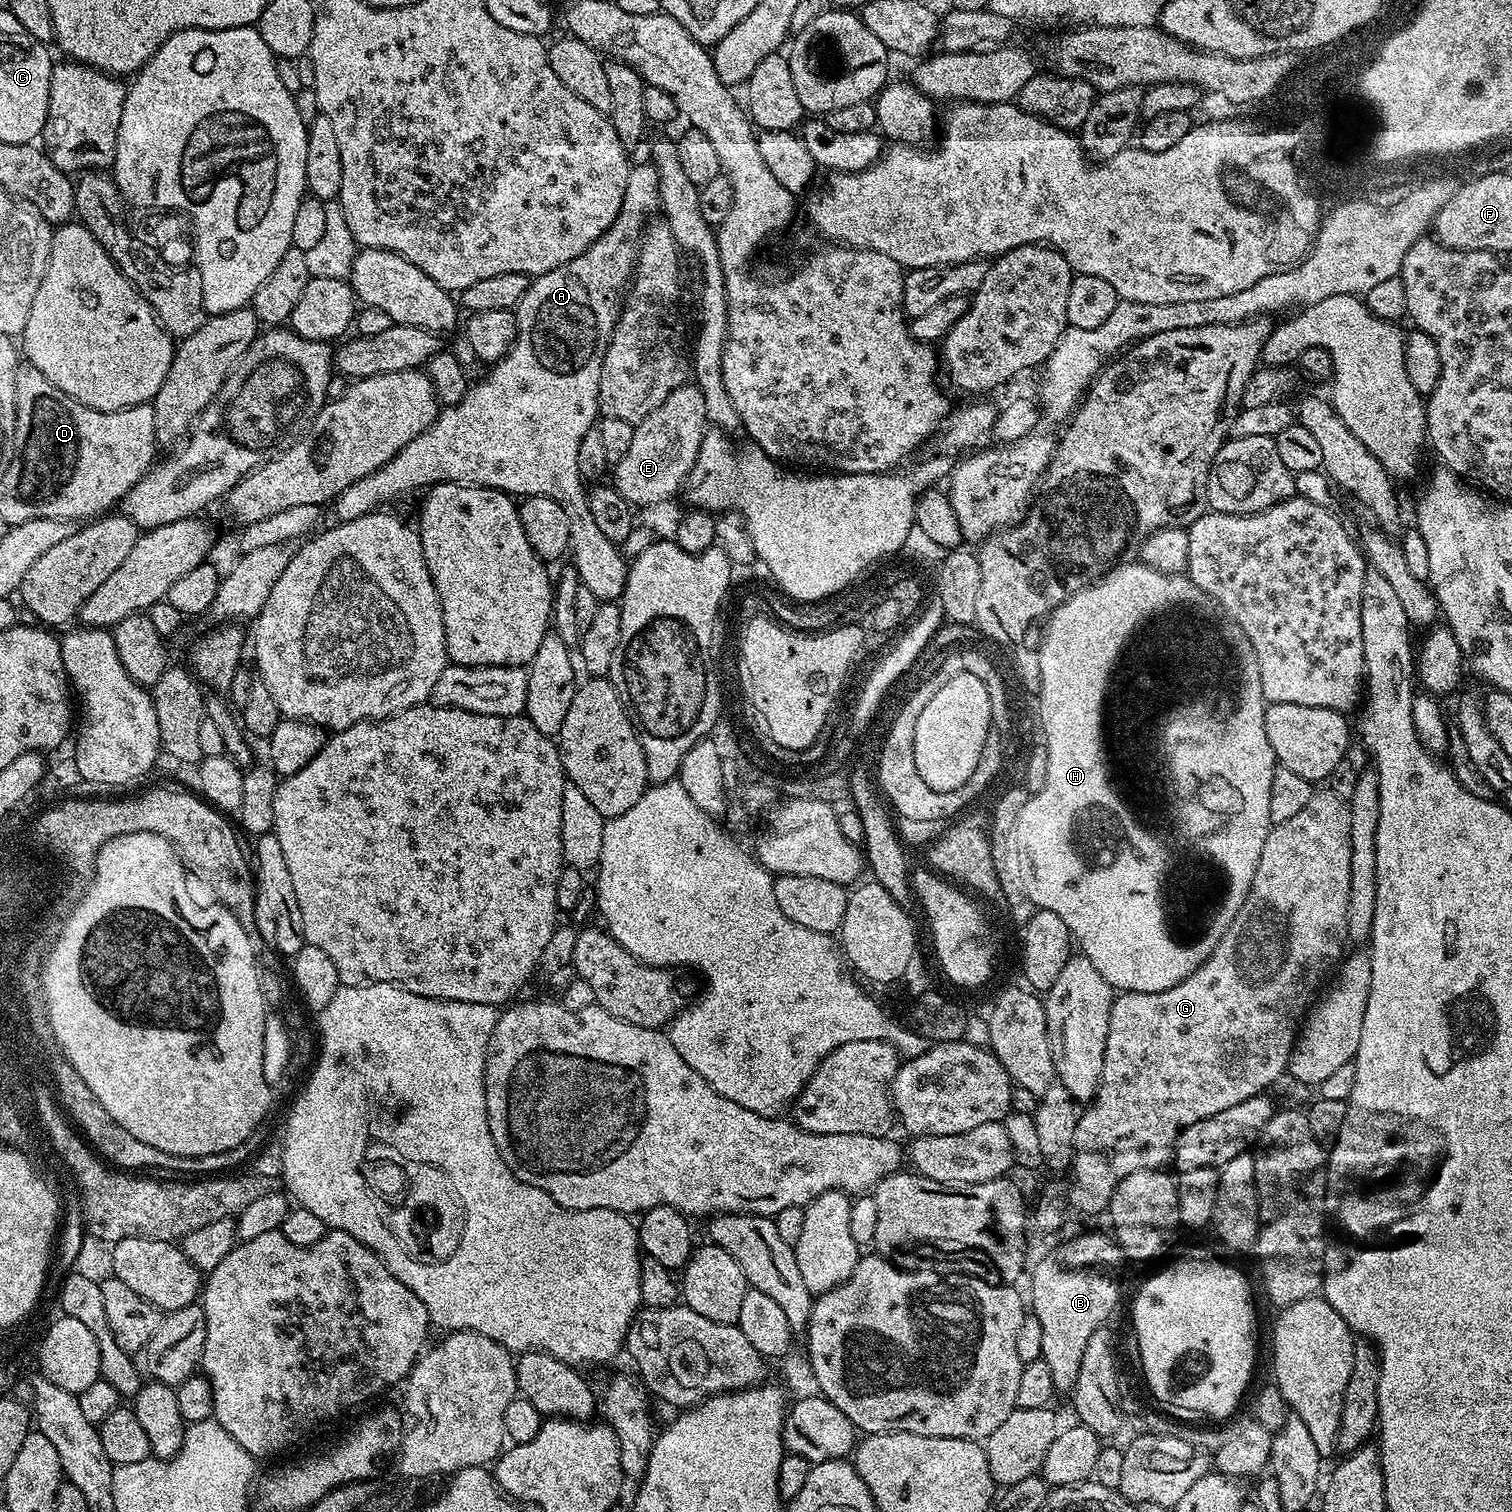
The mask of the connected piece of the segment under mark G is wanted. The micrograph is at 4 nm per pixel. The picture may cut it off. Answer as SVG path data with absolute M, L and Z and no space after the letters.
M1327 790L1313 791L1310 802L1294 818L1281 824L1273 824L1268 832L1266 842L1262 846L1262 858L1258 858L1258 870L1254 870L1254 882L1250 886L1248 896L1242 902L1238 914L1232 924L1222 934L1216 947L1200 965L1191 972L1178 986L1170 986L1170 990L1161 992L1120 992L1113 999L1110 1010L1110 1030L1106 1034L1106 1050L1102 1062L1102 1078L1096 1091L1096 1097L1087 1105L1088 1108L1079 1113L1077 1134L1075 1134L1075 1152L1072 1156L1070 1175L1076 1185L1068 1192L1068 1200L1080 1212L1101 1212L1107 1209L1112 1191L1126 1178L1126 1174L1134 1174L1138 1170L1151 1168L1163 1169L1164 1163L1174 1156L1176 1139L1184 1129L1194 1126L1194 1122L1202 1122L1214 1114L1222 1114L1222 1110L1230 1110L1230 1106L1238 1106L1238 1102L1246 1102L1246 1098L1267 1093L1268 1087L1281 1075L1288 1071L1288 1059L1292 1047L1296 1044L1297 1031L1317 995L1316 987L1324 980L1328 971L1335 969L1345 955L1344 943L1349 943L1347 932L1347 906L1350 903L1350 814L1348 804L1338 794Z

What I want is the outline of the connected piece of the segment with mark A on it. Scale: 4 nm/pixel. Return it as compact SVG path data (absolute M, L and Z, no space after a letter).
M644 162L644 164L633 163L628 169L626 194L622 198L622 210L618 214L618 218L614 218L612 225L585 252L578 254L578 258L574 258L570 262L566 262L546 274L535 277L529 283L526 294L514 309L516 313L516 337L514 338L512 347L508 350L508 355L491 365L487 369L488 377L485 380L478 381L473 388L471 385L457 404L441 407L437 411L436 421L426 430L422 430L422 434L418 434L418 438L414 438L414 442L406 442L406 446L402 446L402 450L398 454L394 454L394 458L390 458L390 462L386 462L378 470L374 470L374 474L370 474L366 478L358 478L358 482L346 486L346 490L342 490L342 494L337 496L334 501L334 507L336 507L335 519L339 523L345 524L354 518L362 518L366 514L377 511L381 506L387 505L384 504L387 500L396 500L399 496L406 495L407 492L412 491L414 488L424 490L434 484L469 484L470 486L478 486L479 488L496 488L500 492L508 493L513 498L549 496L559 502L562 510L566 510L566 518L570 518L570 534L572 535L570 557L572 556L573 562L576 563L574 565L574 571L582 587L590 590L590 594L594 594L594 598L601 602L619 601L626 586L629 561L627 559L624 560L623 554L620 553L621 549L613 544L610 538L606 538L606 534L602 534L602 530L598 530L598 526L594 522L594 514L590 514L586 487L584 488L584 480L580 477L580 447L584 444L584 435L587 432L589 435L593 431L594 425L598 420L598 413L600 412L602 362L608 349L608 343L612 340L612 335L616 329L616 320L620 316L622 307L622 297L625 295L626 289L629 287L636 270L636 256L640 253L640 237L646 231L646 225L653 215L651 212L653 211L655 213L659 207L660 191L658 190L658 174L656 173L655 166L651 162Z

